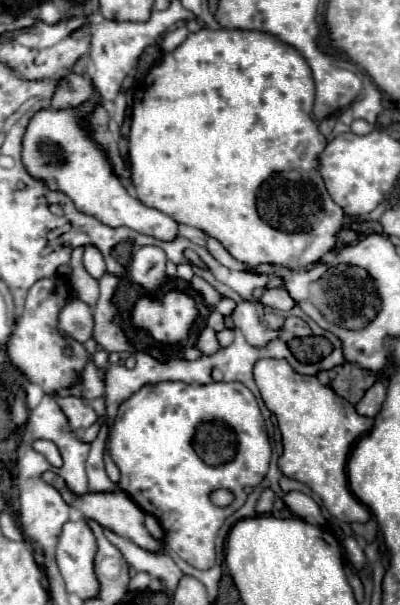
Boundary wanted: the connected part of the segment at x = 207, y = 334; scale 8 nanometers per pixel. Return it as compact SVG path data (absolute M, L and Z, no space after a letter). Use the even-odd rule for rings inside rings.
M205 327L199 334L199 338L197 338L195 348L197 348L201 354L205 354L205 356L215 354L215 350L219 350L216 332L210 327Z

